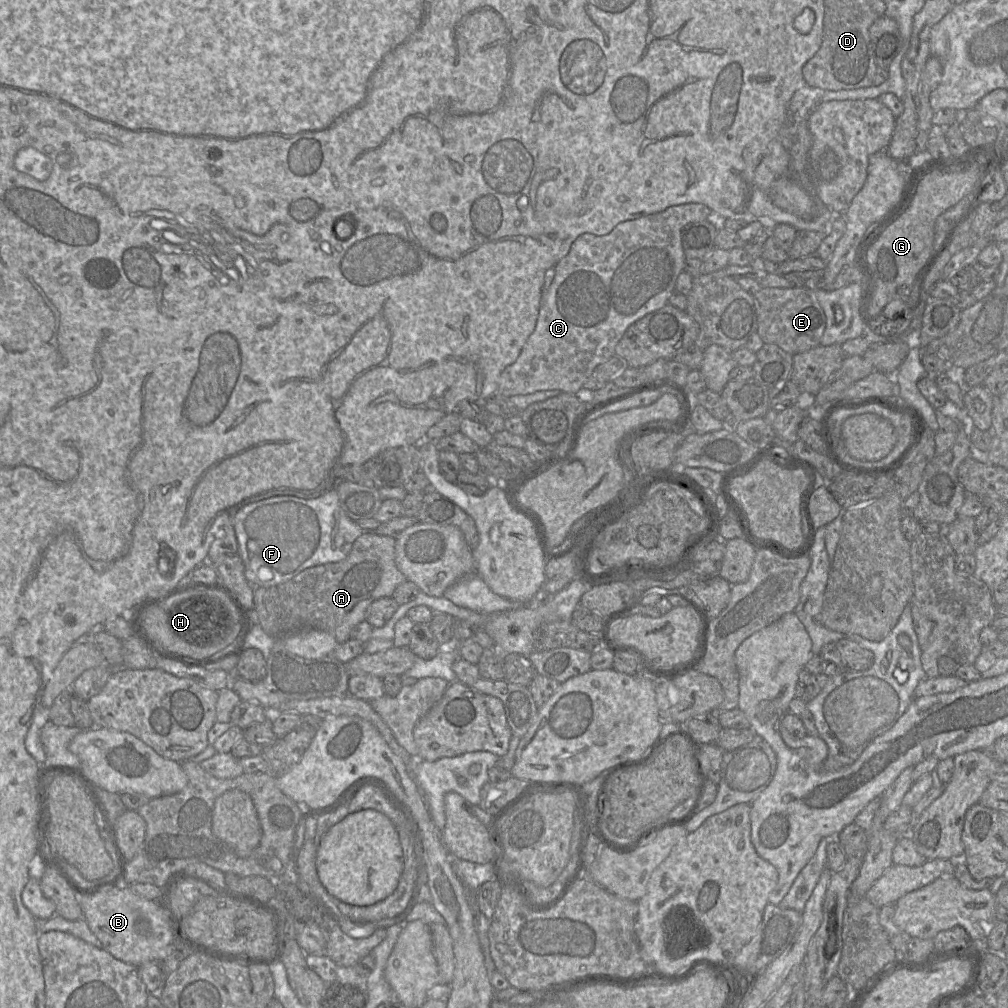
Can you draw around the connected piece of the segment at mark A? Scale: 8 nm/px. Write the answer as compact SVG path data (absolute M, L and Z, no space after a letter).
M364 531L353 543L348 556L340 561L314 566L303 570L289 581L270 587L254 587L252 618L272 637L280 637L301 629L317 629L330 633L338 644L351 639L356 625L365 620L369 606L380 598L392 597L395 589L406 578L395 562L395 541L391 536L374 531Z

